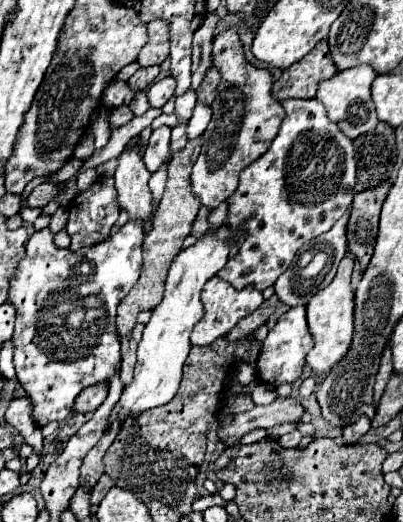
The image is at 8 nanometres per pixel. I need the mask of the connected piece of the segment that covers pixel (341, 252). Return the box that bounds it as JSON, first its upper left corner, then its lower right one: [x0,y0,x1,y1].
[275,212,349,306]

